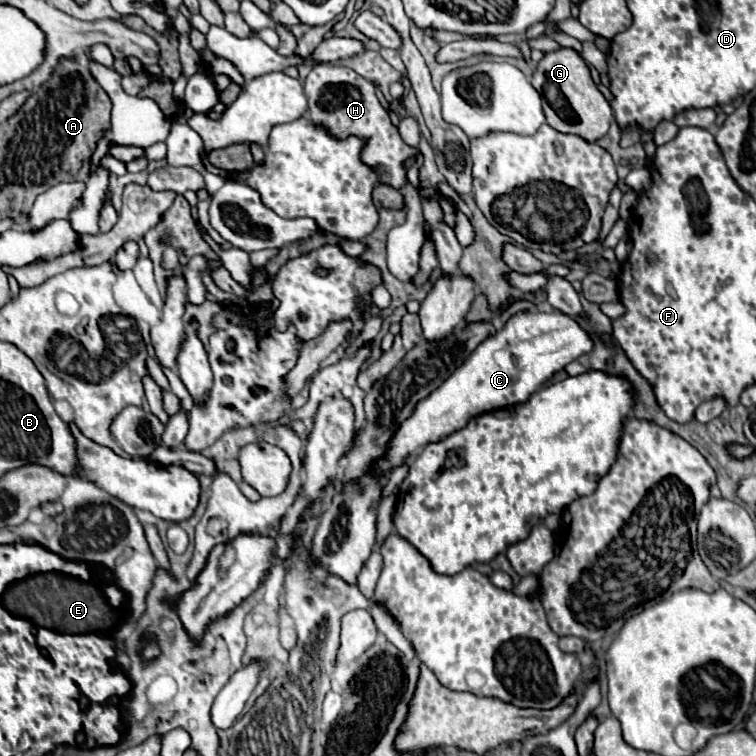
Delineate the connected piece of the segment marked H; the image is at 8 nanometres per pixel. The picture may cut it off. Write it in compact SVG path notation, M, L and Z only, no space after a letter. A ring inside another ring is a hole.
M320 63L312 67L310 75L306 77L304 95L308 99L312 123L324 127L324 131L336 139L348 139L348 135L356 135L364 141L360 159L378 173L378 183L390 185L394 189L402 189L408 183L406 161L418 157L420 151L402 141L398 127L390 121L388 111L378 103L376 87L370 81L344 65Z

